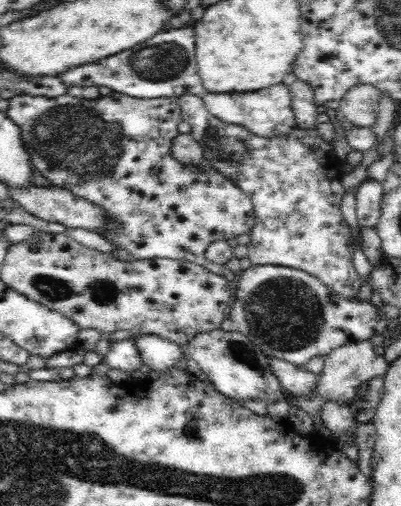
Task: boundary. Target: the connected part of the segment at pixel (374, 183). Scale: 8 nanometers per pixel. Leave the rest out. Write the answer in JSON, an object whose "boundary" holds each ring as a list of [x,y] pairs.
{"boundary":[[[365,180],[356,189],[356,217],[359,227],[374,228],[377,225],[381,213],[383,194],[382,183],[377,180]]]}

